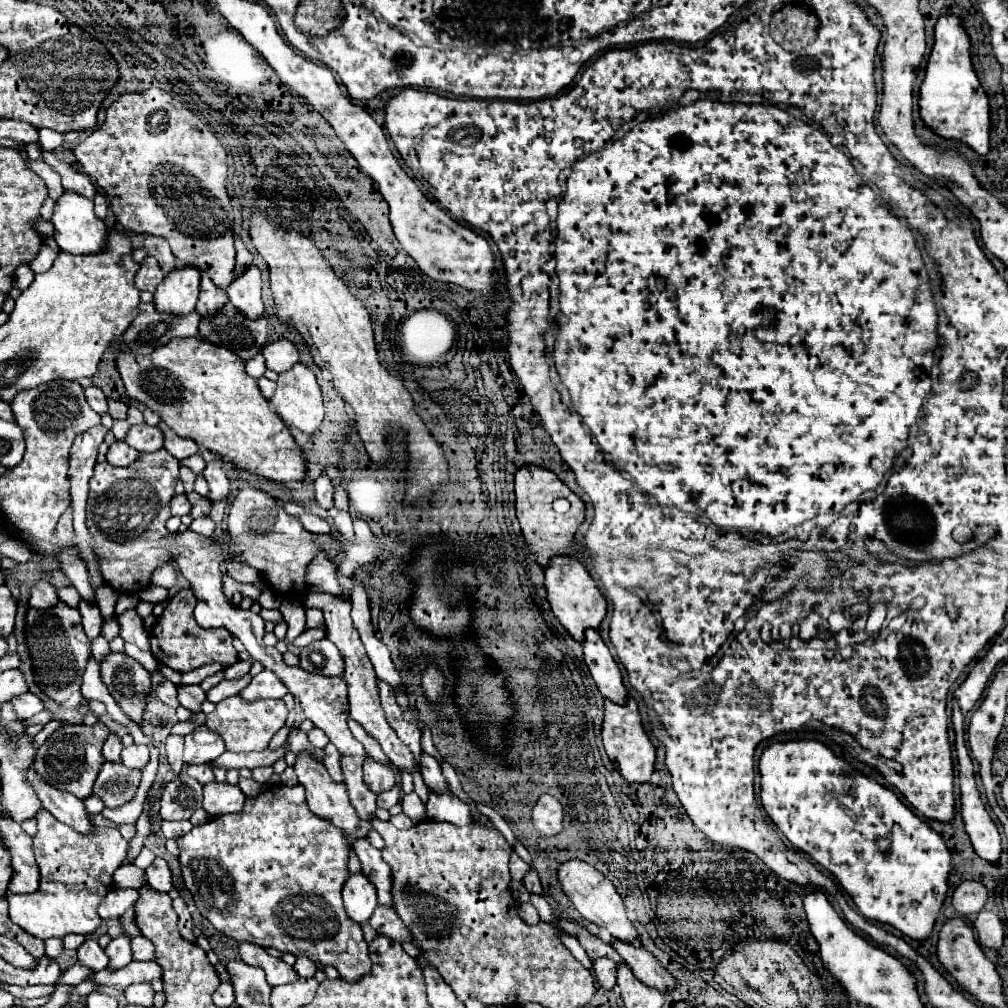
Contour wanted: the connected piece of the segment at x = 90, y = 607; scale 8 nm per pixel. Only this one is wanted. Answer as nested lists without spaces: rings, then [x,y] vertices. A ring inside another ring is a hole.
[[[79,601],[79,613],[83,615],[83,629],[85,635],[93,641],[101,633],[101,613],[95,601]]]

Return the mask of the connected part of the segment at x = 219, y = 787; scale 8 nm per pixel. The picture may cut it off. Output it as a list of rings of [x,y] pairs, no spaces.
[[[209,781],[203,785],[203,809],[211,817],[219,817],[225,813],[237,813],[243,809],[245,795],[237,785]]]

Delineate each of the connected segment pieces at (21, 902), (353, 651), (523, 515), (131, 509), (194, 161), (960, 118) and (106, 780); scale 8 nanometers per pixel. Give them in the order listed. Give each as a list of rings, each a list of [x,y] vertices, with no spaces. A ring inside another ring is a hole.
[[[47,809],[37,813],[37,823],[39,831],[33,837],[33,847],[41,869],[41,883],[31,895],[7,895],[11,921],[43,941],[49,937],[63,939],[67,933],[93,933],[101,925],[97,905],[113,887],[113,873],[123,865],[129,847],[127,841],[121,837],[119,829],[105,827],[97,829],[93,835],[81,835],[59,823]]]
[[[309,593],[305,599],[305,607],[317,607],[323,611],[325,615],[325,625],[327,625],[327,639],[335,643],[335,647],[341,651],[343,661],[345,661],[345,683],[349,687],[349,715],[363,725],[363,729],[379,741],[383,753],[389,757],[389,761],[399,769],[399,771],[407,771],[407,773],[415,773],[419,771],[413,753],[409,751],[409,747],[395,735],[395,731],[389,727],[385,713],[381,709],[379,703],[379,689],[377,689],[377,677],[373,671],[373,665],[365,653],[365,647],[359,639],[359,633],[351,621],[351,601],[339,597],[339,595],[331,595],[331,593]]]
[[[537,465],[521,467],[515,473],[515,495],[517,495],[517,501],[515,501],[517,519],[521,523],[523,537],[531,547],[531,553],[537,557],[537,563],[541,567],[547,567],[549,559],[555,555],[573,555],[575,531],[585,519],[585,503],[563,481],[559,481],[555,473]],[[561,497],[571,503],[571,509],[565,515],[555,513],[551,507],[551,503]]]
[[[161,449],[155,453],[141,453],[135,463],[129,467],[115,467],[109,463],[97,463],[95,473],[89,481],[89,501],[87,501],[87,529],[93,537],[93,551],[97,555],[99,571],[107,585],[121,593],[135,593],[145,589],[151,583],[151,575],[157,567],[171,561],[171,553],[165,547],[165,539],[169,531],[165,529],[165,521],[171,517],[171,499],[175,495],[175,483],[179,479],[177,459]]]
[[[151,87],[143,93],[125,93],[107,109],[105,123],[73,149],[83,171],[107,193],[117,221],[137,235],[161,235],[169,241],[173,255],[209,273],[219,289],[233,279],[235,247],[231,231],[231,199],[227,195],[227,151],[213,131],[171,93]]]
[[[943,15],[935,27],[935,45],[931,49],[925,79],[919,89],[919,115],[925,127],[943,139],[961,141],[977,155],[989,151],[989,99],[979,85],[971,65],[969,37],[959,17]]]
[[[105,763],[95,781],[93,793],[103,799],[107,807],[119,807],[135,797],[141,783],[141,771],[129,769],[123,763]]]

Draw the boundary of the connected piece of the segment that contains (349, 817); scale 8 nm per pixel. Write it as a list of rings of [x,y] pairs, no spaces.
[[[301,753],[297,755],[297,763],[295,763],[295,773],[299,777],[299,783],[305,787],[307,791],[307,803],[309,803],[309,809],[319,815],[321,819],[327,819],[331,821],[335,827],[339,827],[343,833],[345,833],[345,839],[349,843],[349,847],[353,845],[355,839],[361,839],[361,837],[367,837],[369,831],[371,831],[371,825],[369,823],[363,823],[363,819],[359,819],[359,815],[355,815],[355,807],[351,807],[351,801],[347,799],[347,789],[343,787],[343,783],[335,783],[325,765],[317,763],[311,755],[307,753]]]

